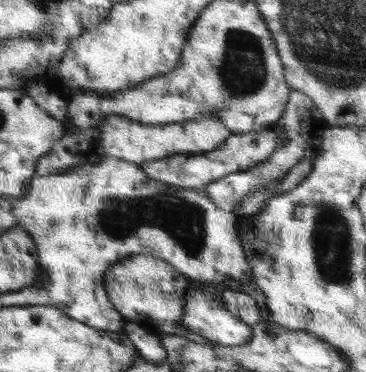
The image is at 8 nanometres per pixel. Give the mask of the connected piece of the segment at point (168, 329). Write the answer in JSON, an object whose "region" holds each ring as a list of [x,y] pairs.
{"region":[[[136,254],[122,262],[116,262],[104,274],[104,289],[108,300],[126,320],[141,325],[158,337],[164,334],[178,334],[192,342],[216,346],[216,341],[177,326],[184,314],[184,304],[186,304],[184,296],[188,288],[187,277],[162,258],[151,254]]]}

